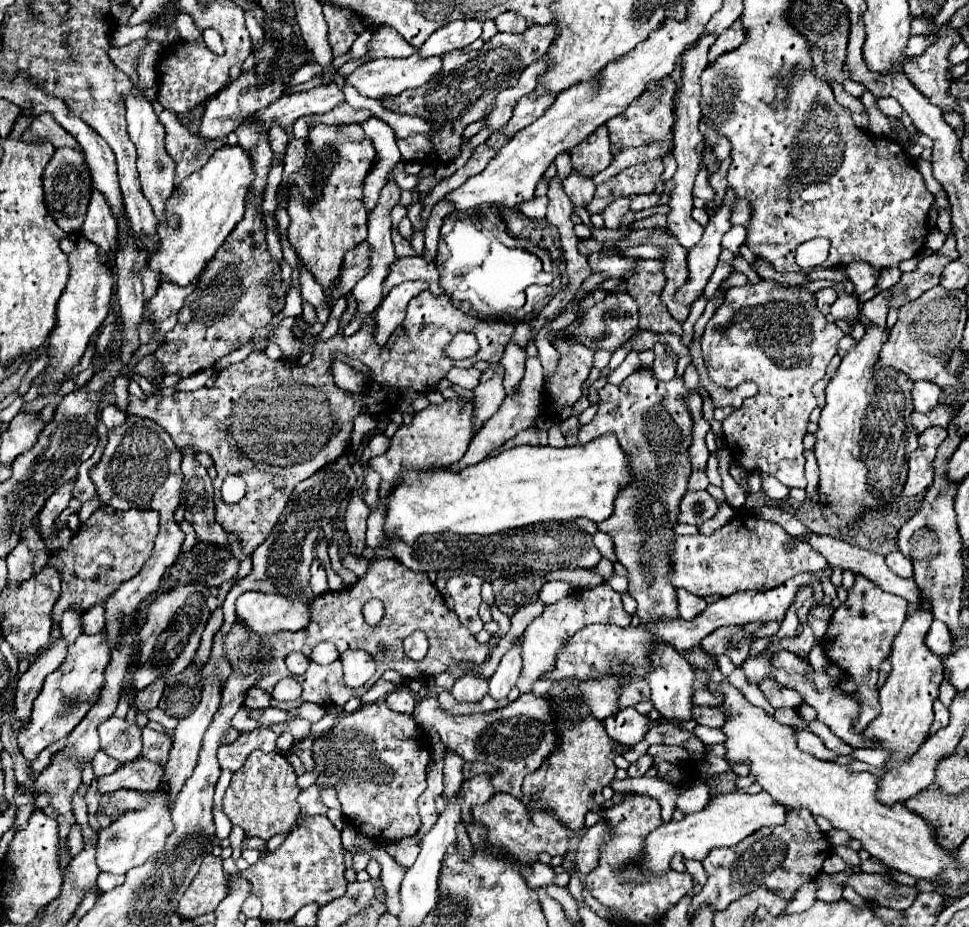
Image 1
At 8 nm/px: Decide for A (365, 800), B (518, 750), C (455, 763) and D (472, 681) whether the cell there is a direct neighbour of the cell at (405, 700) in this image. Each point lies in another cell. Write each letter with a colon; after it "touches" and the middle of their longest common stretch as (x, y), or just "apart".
A: touches (395, 710)
B: touches (415, 705)
C: apart
D: apart

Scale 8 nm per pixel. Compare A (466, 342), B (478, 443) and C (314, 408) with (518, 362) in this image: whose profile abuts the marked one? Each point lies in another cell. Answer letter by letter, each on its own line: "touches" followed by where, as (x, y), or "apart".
A: apart
B: touches (521, 378)
C: touches (503, 350)

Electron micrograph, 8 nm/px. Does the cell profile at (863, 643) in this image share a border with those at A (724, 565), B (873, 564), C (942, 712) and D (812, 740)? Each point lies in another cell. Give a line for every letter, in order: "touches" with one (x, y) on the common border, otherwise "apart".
A: apart
B: touches (883, 588)
C: apart
D: apart

